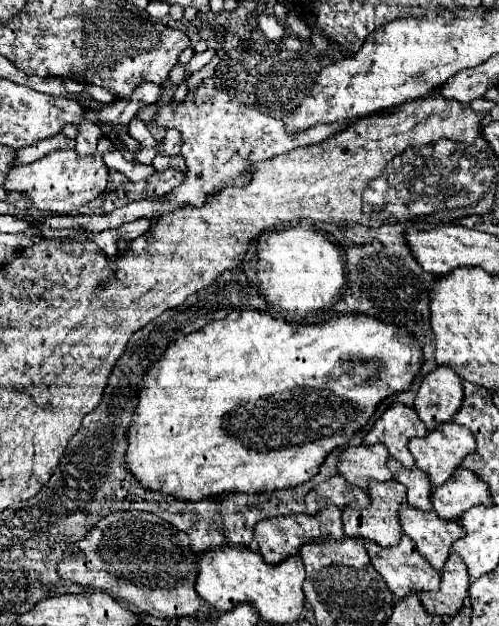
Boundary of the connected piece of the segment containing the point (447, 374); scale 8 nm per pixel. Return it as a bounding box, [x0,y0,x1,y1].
[414,367,462,429]

